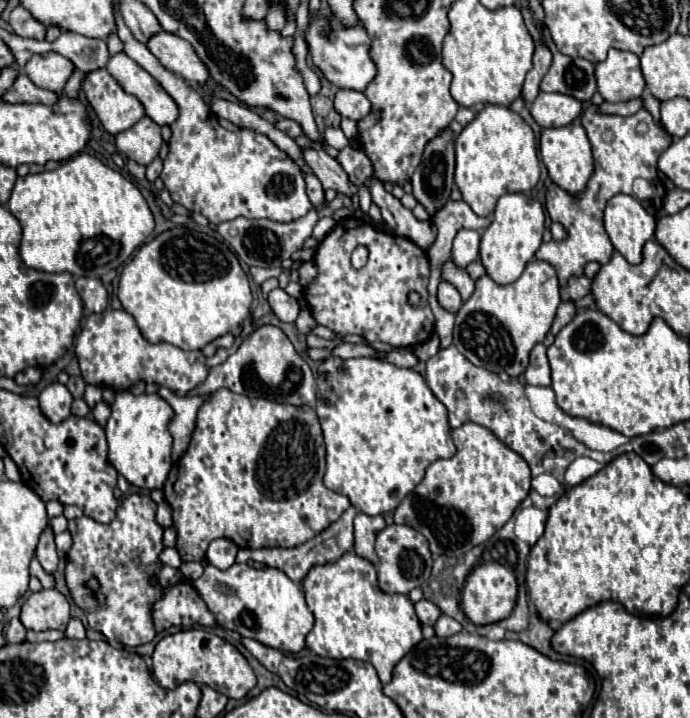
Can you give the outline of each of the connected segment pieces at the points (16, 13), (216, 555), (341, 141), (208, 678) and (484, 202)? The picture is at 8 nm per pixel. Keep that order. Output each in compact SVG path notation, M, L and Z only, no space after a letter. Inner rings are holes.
M20 5L10 13L10 21L8 23L10 23L12 31L16 35L20 35L20 37L30 37L30 39L38 39L38 41L44 39L46 27L42 23L38 23L36 19L32 19L32 15Z
M214 539L214 541L208 545L206 557L208 557L208 561L210 561L212 565L216 565L218 569L228 569L230 565L234 565L236 551L238 551L238 545L232 543L230 539Z
M329 127L324 133L324 141L326 144L341 150L349 145L349 141L342 130L334 127Z
M184 629L162 637L152 653L152 673L164 689L174 689L184 681L194 681L212 687L230 699L242 699L256 685L256 675L244 655L222 637L202 629Z
M486 103L456 137L454 181L462 199L480 217L492 215L496 201L506 193L530 191L540 179L536 139L530 125L510 107Z

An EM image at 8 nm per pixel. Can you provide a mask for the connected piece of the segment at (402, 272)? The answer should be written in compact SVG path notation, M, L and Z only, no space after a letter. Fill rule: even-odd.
M346 217L320 241L314 265L318 267L318 275L302 291L316 323L340 335L364 335L368 343L380 341L390 347L416 347L432 335L434 315L426 291L430 263L426 251L408 239L374 229L362 219ZM356 245L370 249L368 263L362 269L354 269L350 263ZM410 291L420 293L420 307L408 305Z

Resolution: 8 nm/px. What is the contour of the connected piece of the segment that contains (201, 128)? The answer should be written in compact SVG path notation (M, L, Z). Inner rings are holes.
M116 7L114 21L116 35L124 45L124 53L138 65L142 65L166 89L180 111L178 119L170 125L170 151L160 173L164 187L170 187L168 191L174 203L180 203L186 209L204 215L210 223L216 225L236 217L294 221L304 217L312 209L312 203L306 195L304 175L284 151L280 151L266 135L258 135L250 129L240 129L238 133L226 131L218 123L216 115L208 109L208 103L204 101L200 91L188 85L182 77L166 71L148 51L148 47L134 39Z

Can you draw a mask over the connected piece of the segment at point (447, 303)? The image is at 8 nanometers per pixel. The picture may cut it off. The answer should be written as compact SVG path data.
M440 281L440 285L438 285L438 303L450 313L458 313L458 309L462 307L462 297L456 291L454 285L450 285L448 281Z

